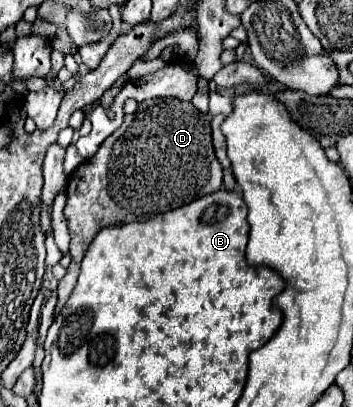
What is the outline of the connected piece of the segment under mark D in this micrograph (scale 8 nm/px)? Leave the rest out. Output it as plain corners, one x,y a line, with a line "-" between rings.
158,97
138,105
138,109
124,117
120,129
116,129
98,153
84,161
68,179
68,203
66,219
70,231
70,257
72,263
58,285
58,303
54,315
60,313
68,301
78,273
82,257
94,239
94,235
106,225
122,225
130,221
150,219
176,209
182,205
182,185
184,185
184,205
200,199
202,195
214,193
222,187
222,165
214,155
212,147
212,117
200,113
192,103
184,103
176,97

